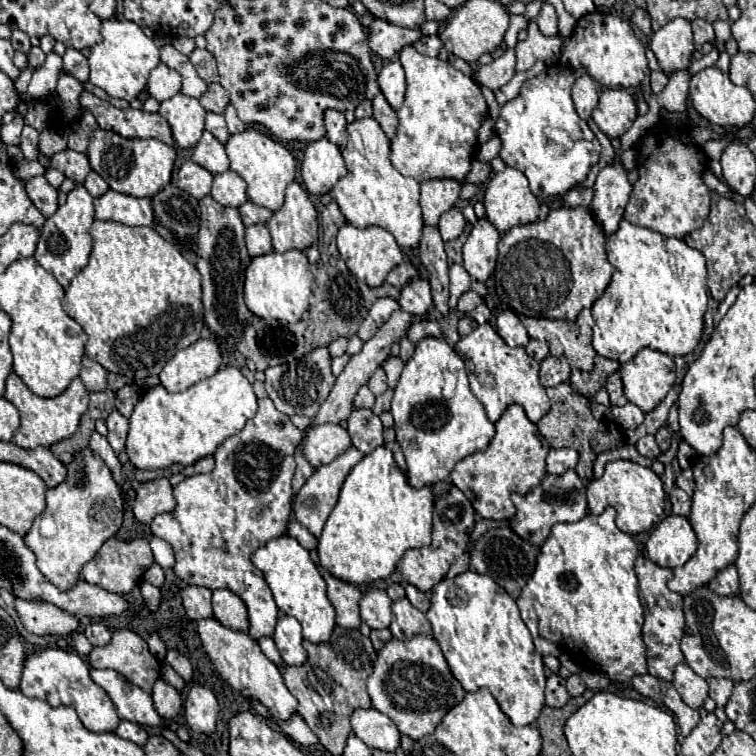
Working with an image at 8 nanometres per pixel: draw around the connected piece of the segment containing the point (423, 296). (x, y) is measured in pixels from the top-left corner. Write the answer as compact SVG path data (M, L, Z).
M426 279L410 281L400 295L400 307L412 315L424 315L432 307L430 283Z

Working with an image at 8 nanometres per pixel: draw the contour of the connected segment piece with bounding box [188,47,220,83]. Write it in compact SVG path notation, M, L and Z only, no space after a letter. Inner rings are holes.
M194 49L190 55L188 55L190 63L196 67L198 75L206 81L206 83L214 83L218 81L218 69L216 69L216 59L206 51L206 49Z

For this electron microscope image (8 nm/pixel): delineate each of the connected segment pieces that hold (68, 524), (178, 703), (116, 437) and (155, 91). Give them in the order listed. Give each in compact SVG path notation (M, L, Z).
M84 449L68 465L68 479L46 491L46 509L36 519L36 529L30 529L24 537L24 543L34 551L42 575L58 589L68 591L78 583L82 567L96 555L102 543L118 533L122 511L124 501L110 469L102 459L94 457L92 449Z
M158 679L154 683L152 699L154 699L154 709L164 719L172 719L172 717L176 717L182 711L182 697L180 697L180 693L172 685L168 685L164 679Z
M112 411L110 417L106 419L106 425L108 425L108 443L110 447L114 449L114 453L122 453L124 451L124 441L126 441L126 435L128 435L128 419L124 415L120 415L118 411Z
M160 63L152 73L150 73L150 79L148 79L148 93L150 97L154 97L158 103L174 97L176 93L180 93L180 85L182 85L182 77L168 69L164 63Z

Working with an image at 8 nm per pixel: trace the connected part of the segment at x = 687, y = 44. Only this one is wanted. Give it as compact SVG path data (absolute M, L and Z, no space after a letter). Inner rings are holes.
M672 19L670 23L666 23L652 35L650 49L654 51L658 65L666 75L672 75L680 69L688 69L694 53L690 21Z

